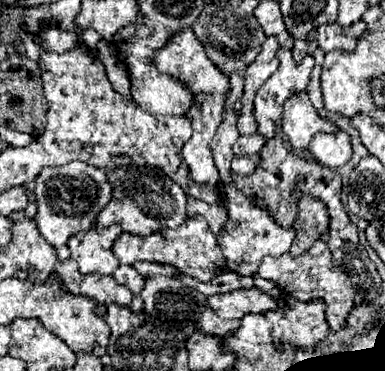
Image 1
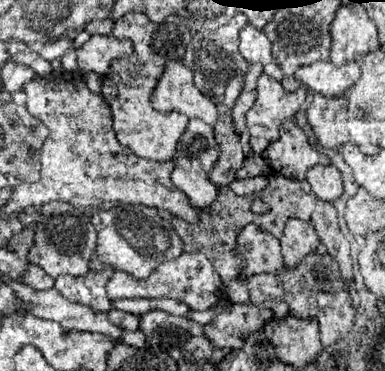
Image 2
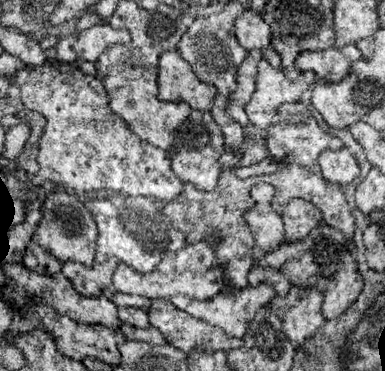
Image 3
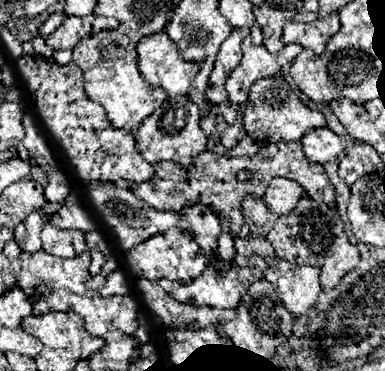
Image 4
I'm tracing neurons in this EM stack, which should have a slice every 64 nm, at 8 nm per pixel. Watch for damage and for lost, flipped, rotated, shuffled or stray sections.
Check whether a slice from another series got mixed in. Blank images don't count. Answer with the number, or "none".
none

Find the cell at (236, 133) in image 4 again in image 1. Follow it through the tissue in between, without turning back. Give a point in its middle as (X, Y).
(247, 145)

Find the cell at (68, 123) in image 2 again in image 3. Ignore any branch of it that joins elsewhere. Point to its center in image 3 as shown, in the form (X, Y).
(87, 148)

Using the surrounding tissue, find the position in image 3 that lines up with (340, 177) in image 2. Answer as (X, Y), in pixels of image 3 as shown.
(351, 159)

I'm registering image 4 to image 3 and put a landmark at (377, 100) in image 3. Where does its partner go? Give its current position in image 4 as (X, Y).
(359, 74)

